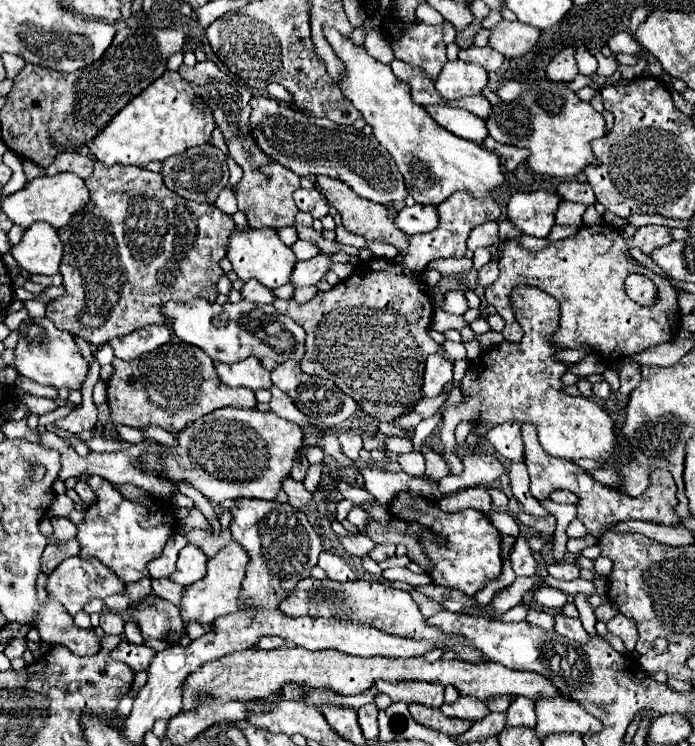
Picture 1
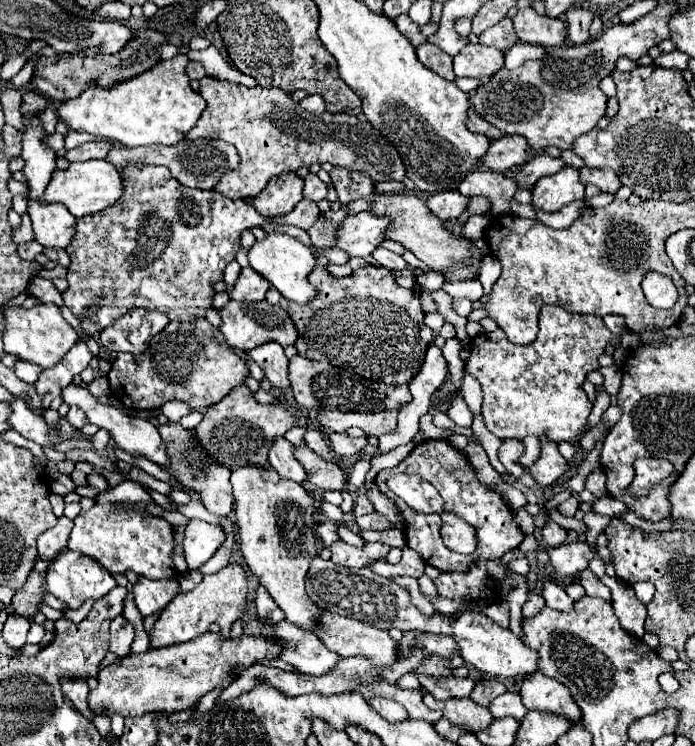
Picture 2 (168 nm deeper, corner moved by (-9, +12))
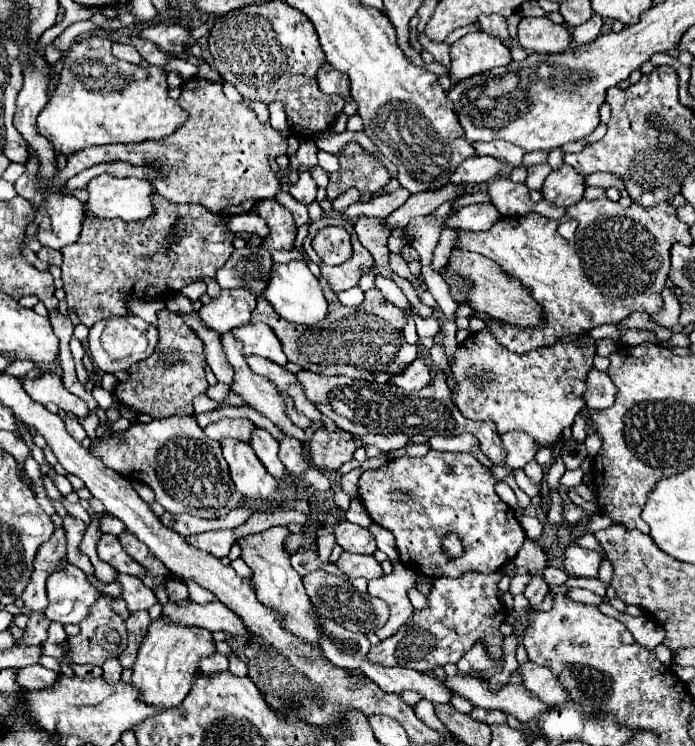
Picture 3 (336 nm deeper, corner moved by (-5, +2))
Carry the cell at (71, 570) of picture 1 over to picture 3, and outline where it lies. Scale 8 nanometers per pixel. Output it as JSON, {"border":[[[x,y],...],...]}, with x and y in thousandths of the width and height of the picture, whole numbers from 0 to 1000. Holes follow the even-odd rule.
{"border":[[[105,756],[71,772],[68,796],[71,812],[65,826],[88,836],[114,836],[128,823],[128,812],[145,799],[145,794],[125,780],[122,767]]]}

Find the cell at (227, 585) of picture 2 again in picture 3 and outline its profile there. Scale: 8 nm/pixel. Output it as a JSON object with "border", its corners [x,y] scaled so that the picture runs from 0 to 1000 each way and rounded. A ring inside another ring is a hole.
{"border":[[[237,831],[220,834],[206,858],[206,866],[200,869],[197,887],[191,893],[188,917],[197,920],[200,938],[232,952],[258,946],[275,925],[281,901],[286,898],[286,885],[292,879],[304,879],[306,874],[309,874],[309,866],[301,845],[281,842],[281,839],[278,842],[258,839]]]}

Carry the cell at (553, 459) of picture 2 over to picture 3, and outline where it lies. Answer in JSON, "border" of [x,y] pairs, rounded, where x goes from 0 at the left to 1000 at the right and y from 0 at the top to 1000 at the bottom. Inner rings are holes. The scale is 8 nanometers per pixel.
{"border":[[[741,633],[741,643],[744,643],[744,651],[761,665],[761,668],[767,668],[767,665],[773,665],[778,657],[755,638],[755,633]]]}

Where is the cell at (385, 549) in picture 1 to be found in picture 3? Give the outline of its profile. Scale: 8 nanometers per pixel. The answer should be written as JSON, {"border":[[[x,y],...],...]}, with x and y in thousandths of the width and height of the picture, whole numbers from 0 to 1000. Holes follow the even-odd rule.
{"border":[[[491,694],[479,705],[479,716],[485,721],[485,729],[496,740],[511,740],[511,743],[537,743],[542,737],[540,721],[528,708],[519,708],[514,702],[505,702],[502,697]]]}

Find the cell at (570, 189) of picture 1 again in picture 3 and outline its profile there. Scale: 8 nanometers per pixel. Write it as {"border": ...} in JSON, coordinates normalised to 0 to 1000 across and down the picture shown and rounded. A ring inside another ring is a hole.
{"border":[[[856,231],[856,233],[847,233],[842,239],[842,247],[845,249],[862,249],[862,252],[879,252],[879,249],[885,249],[894,257],[899,255],[896,241],[891,236],[885,236],[885,233],[879,233],[879,231]]]}

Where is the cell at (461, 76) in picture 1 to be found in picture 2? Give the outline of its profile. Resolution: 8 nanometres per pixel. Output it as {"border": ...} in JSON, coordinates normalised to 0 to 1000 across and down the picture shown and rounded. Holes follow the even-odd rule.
{"border":[[[672,59],[655,78],[652,94],[660,105],[704,105],[724,88],[724,70],[715,64]]]}

